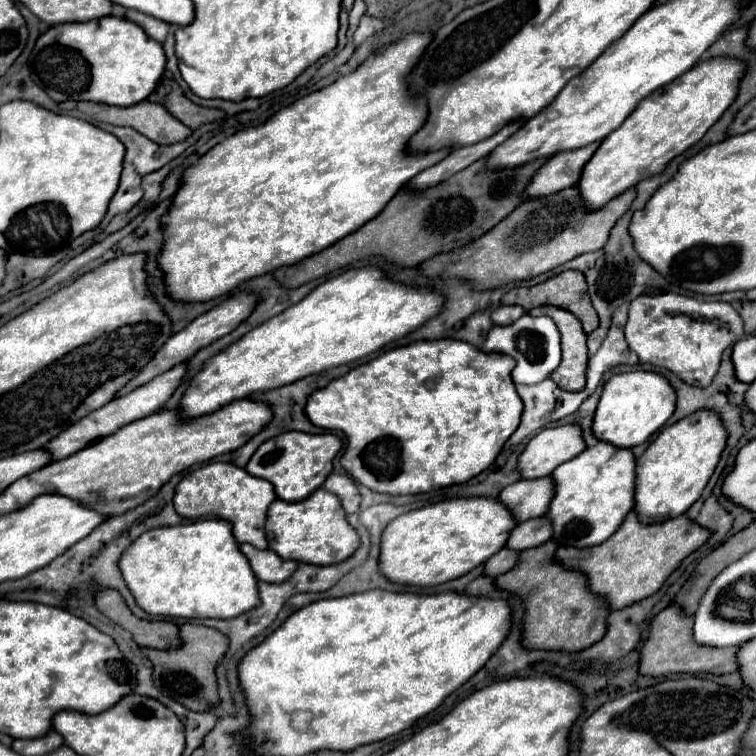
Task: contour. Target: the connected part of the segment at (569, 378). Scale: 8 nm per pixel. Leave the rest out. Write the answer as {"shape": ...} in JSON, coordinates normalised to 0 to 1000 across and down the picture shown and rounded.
{"shape":[[[713,405],[700,413],[702,418],[729,418],[734,423],[739,439],[742,439],[742,455],[745,455],[745,476],[739,487],[726,497],[742,516],[750,519],[766,519],[774,513],[774,492],[776,492],[776,442],[771,439],[766,423],[734,405]]]}

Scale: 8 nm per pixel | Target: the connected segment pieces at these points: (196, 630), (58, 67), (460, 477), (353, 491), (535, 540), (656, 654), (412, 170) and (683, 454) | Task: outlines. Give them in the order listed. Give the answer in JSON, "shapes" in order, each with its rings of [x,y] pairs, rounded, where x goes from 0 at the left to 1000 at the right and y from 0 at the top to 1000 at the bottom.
{"shapes":[[[[242,825],[237,831],[237,841],[239,841],[237,857],[226,860],[189,857],[187,862],[202,876],[202,902],[218,921],[226,921],[245,937],[253,937],[258,942],[271,942],[276,939],[276,934],[290,929],[284,881],[300,862],[300,841],[295,841],[284,831],[261,828],[261,825]]],[[[155,21],[136,26],[78,32],[52,48],[41,69],[41,101],[73,135],[118,132],[152,140],[173,140],[192,132],[218,95],[216,61],[194,42]]],[[[586,447],[586,450],[560,450],[560,452],[544,452],[538,458],[528,458],[520,463],[512,463],[507,468],[501,468],[499,474],[493,474],[485,481],[478,481],[472,487],[467,487],[462,495],[456,495],[448,503],[440,503],[435,511],[417,516],[409,529],[406,529],[406,550],[409,556],[430,569],[451,569],[459,577],[459,593],[456,601],[451,603],[451,616],[454,622],[475,640],[504,651],[504,653],[517,653],[517,656],[528,656],[528,653],[557,653],[557,651],[567,651],[573,646],[586,646],[594,640],[610,640],[618,638],[620,632],[631,630],[634,624],[639,624],[663,598],[665,587],[671,585],[671,579],[684,569],[687,558],[689,558],[689,545],[692,545],[692,532],[681,516],[681,508],[676,503],[676,489],[681,487],[681,476],[676,476],[676,471],[671,468],[642,468],[636,463],[631,463],[626,455],[618,455],[612,450],[597,450],[597,447]]],[[[435,627],[435,632],[430,635],[427,640],[430,648],[440,651],[448,661],[451,661],[451,669],[459,680],[467,680],[467,677],[475,677],[475,664],[478,664],[478,653],[472,648],[472,640],[459,630],[459,627]]],[[[708,685],[708,688],[697,688],[697,693],[684,693],[679,698],[679,704],[673,706],[671,714],[671,725],[684,725],[687,728],[697,728],[705,722],[713,722],[718,717],[729,714],[729,693],[724,685]]],[[[885,802],[874,807],[858,828],[858,841],[848,857],[845,889],[848,894],[882,894],[882,892],[922,892],[922,889],[940,889],[940,892],[964,892],[975,886],[975,857],[935,857],[922,854],[914,841],[914,820],[917,815],[903,815],[896,802]]],[[[538,45],[533,53],[512,58],[509,63],[493,69],[470,95],[464,95],[464,98],[448,103],[446,108],[440,108],[438,114],[419,119],[419,122],[393,132],[390,138],[374,143],[351,164],[316,172],[313,177],[308,177],[308,180],[298,183],[295,188],[290,188],[287,193],[282,193],[274,204],[261,209],[253,220],[247,220],[245,228],[239,230],[239,243],[229,259],[224,278],[213,286],[216,325],[213,325],[208,349],[210,349],[210,357],[216,360],[221,392],[229,397],[247,399],[247,402],[274,399],[274,397],[300,392],[303,386],[311,386],[316,376],[321,376],[332,368],[348,365],[372,352],[388,352],[388,349],[398,347],[401,341],[435,328],[446,317],[451,317],[459,310],[478,302],[483,294],[496,288],[509,275],[509,270],[528,254],[528,249],[533,249],[549,230],[554,230],[560,222],[567,222],[567,220],[578,217],[581,212],[586,212],[586,206],[591,206],[597,198],[570,201],[570,206],[544,206],[544,212],[538,212],[538,206],[528,206],[528,196],[533,196],[533,185],[538,185],[538,180],[544,180],[544,175],[549,175],[549,169],[554,169],[554,164],[560,164],[560,138],[544,138],[544,132],[538,132],[538,122],[533,122],[533,101],[538,101],[538,90],[544,90],[544,85],[549,85],[549,79],[554,79],[554,69],[560,69],[560,63],[565,63],[565,53],[570,53],[570,45]]],[[[925,545],[925,550],[909,550],[909,556],[898,556],[877,566],[843,606],[837,659],[837,677],[843,677],[843,685],[851,693],[866,693],[906,680],[938,638],[959,593],[959,579],[962,577],[956,577],[951,556],[946,556],[940,545]]]]}

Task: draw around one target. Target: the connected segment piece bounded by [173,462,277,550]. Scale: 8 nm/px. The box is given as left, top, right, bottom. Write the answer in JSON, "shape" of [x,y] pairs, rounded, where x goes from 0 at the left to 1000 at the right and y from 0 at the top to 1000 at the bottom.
{"shape":[[[279,611],[271,614],[239,632],[239,638],[231,646],[231,675],[242,685],[295,685],[306,690],[308,696],[308,709],[316,720],[329,717],[337,725],[353,725],[351,714],[351,685],[353,685],[353,672],[364,661],[364,648],[358,638],[332,630],[324,624],[324,619],[316,619],[306,611]]]}

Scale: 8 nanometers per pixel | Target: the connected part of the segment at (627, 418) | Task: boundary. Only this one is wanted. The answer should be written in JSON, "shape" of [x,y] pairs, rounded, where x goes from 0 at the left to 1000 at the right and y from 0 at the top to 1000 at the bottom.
{"shape":[[[827,492],[811,497],[795,521],[790,534],[790,545],[784,553],[784,574],[790,582],[806,585],[816,593],[837,593],[856,585],[893,545],[893,519],[888,519],[888,508],[869,492]]]}

